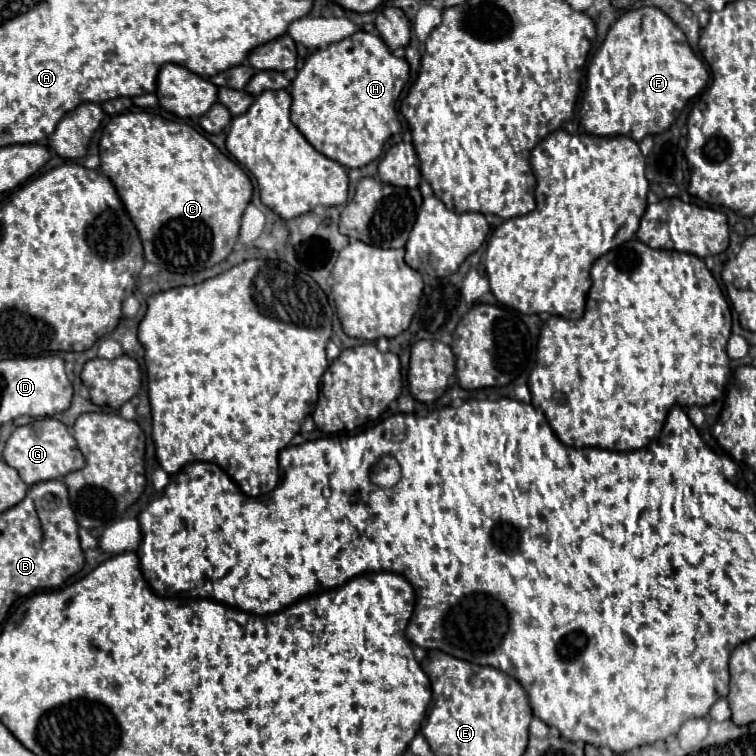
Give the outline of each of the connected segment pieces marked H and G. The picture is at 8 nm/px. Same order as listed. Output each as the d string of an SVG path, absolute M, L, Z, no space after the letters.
M354 32L352 36L330 44L326 50L310 54L298 70L298 76L292 82L292 124L324 156L346 168L364 166L380 156L384 142L390 138L390 120L396 118L396 102L408 80L408 62L396 58L378 34Z
M42 418L42 420L32 420L26 426L16 428L10 438L6 440L4 446L4 460L8 466L16 468L20 478L32 486L44 480L54 480L54 478L62 478L74 470L84 468L86 460L82 456L82 452L76 446L74 436L68 432L68 428L56 420L56 418Z

